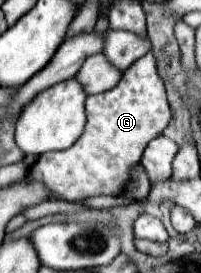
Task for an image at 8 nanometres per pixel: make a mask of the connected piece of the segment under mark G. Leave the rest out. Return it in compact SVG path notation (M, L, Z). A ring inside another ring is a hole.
M153 51L137 59L113 89L87 97L85 113L87 123L81 137L65 151L39 155L27 173L27 179L43 183L61 201L79 203L97 195L117 197L123 193L131 179L131 169L141 161L147 143L167 127L171 111Z

